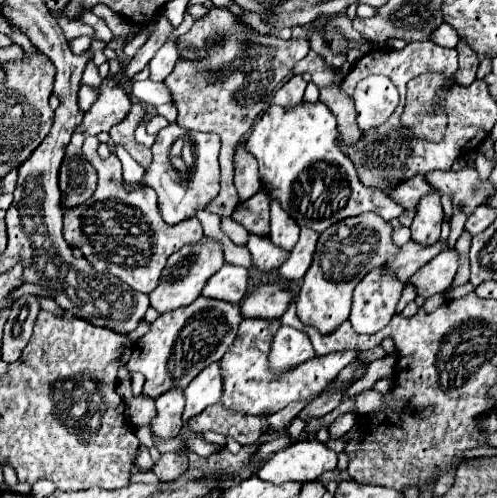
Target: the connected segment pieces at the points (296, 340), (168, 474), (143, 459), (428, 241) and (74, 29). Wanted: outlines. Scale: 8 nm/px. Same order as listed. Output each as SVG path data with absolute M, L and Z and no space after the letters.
M281 326L271 342L269 350L269 368L277 374L291 370L315 356L315 350L309 342L309 336L297 328Z
M179 452L161 454L161 458L153 466L153 474L161 482L171 482L171 480L179 478L185 470L187 470L187 456L179 454Z
M145 446L141 448L141 454L139 454L139 458L137 458L135 466L137 466L137 470L139 470L139 472L149 472L149 470L151 470L151 466L153 466L153 460L151 460L151 456L149 456L149 450L147 450Z
M429 194L419 202L417 216L411 224L411 240L421 246L433 246L439 240L443 224L441 194Z
M61 16L57 18L57 22L61 24L61 30L63 30L63 34L65 34L67 40L93 34L93 28L87 26L87 24L81 24L81 22L75 22L75 20L65 20L65 18L61 18Z

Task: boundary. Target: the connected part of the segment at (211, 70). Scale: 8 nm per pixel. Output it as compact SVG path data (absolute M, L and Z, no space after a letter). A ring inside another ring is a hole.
M213 8L209 12L209 16L197 20L193 24L193 28L179 38L177 46L179 50L183 48L191 48L191 46L197 46L201 48L205 38L213 32L223 32L223 42L219 46L215 46L215 50L211 50L209 58L205 60L199 60L199 62L187 62L183 58L177 60L175 64L175 70L167 76L165 84L167 88L171 90L173 94L173 102L177 104L179 108L179 116L177 116L177 124L181 128L187 128L187 130L201 130L201 132L215 132L219 134L221 138L221 192L219 196L207 206L209 212L213 214L219 214L219 216L231 216L233 210L235 210L235 204L237 204L237 190L233 186L233 154L235 154L235 148L239 146L239 142L243 140L243 136L251 130L251 126L255 124L255 120L259 118L259 114L263 112L263 108L267 108L271 104L271 98L273 98L273 92L277 90L277 86L281 86L283 78L287 74L291 74L293 66L307 56L309 52L309 40L307 38L293 38L289 42L281 42L281 44L287 44L287 48L277 48L277 42L267 36L265 38L265 48L263 48L263 36L257 34L255 30L243 26L235 14L231 14L229 10L223 10L223 8Z

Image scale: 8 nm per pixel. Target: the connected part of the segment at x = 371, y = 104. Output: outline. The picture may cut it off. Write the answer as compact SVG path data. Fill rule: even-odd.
M369 76L361 80L353 94L357 108L357 124L361 130L371 130L383 124L399 102L399 92L387 78Z

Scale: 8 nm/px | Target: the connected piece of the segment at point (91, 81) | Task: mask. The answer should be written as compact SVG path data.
M89 62L87 68L85 68L85 84L87 84L89 88L99 88L99 86L101 86L101 76L99 76L97 66L95 66L93 62Z

